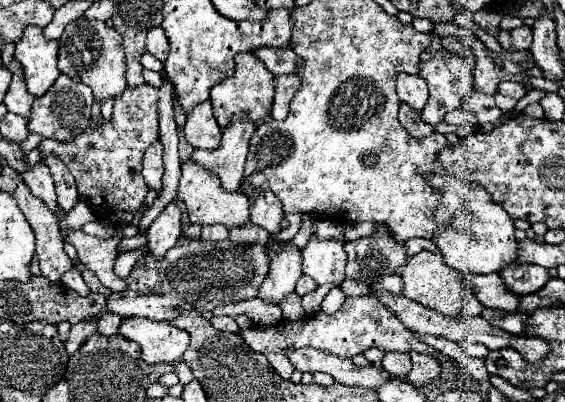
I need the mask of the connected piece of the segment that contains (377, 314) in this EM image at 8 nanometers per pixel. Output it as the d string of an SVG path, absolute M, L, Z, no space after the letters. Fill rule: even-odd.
M363 295L363 297L347 297L347 301L341 305L341 309L333 315L317 313L311 317L305 317L301 321L285 321L281 319L275 325L253 325L247 329L241 329L239 335L243 341L257 353L271 353L271 351L293 351L301 347L315 347L327 353L333 353L343 359L351 359L357 353L363 353L369 347L377 347L383 353L389 351L401 351L409 353L411 349L419 353L431 353L433 357L439 357L439 351L433 347L421 343L411 329L407 329L399 317L389 311L375 295Z

